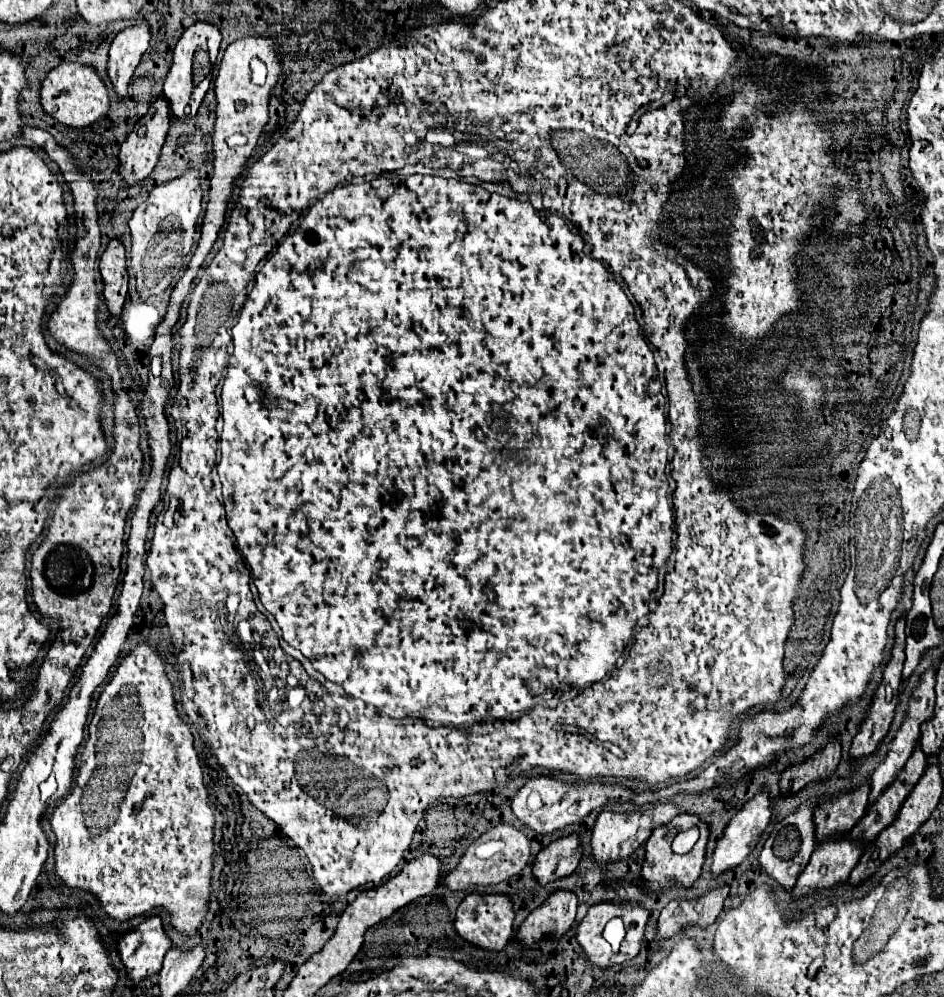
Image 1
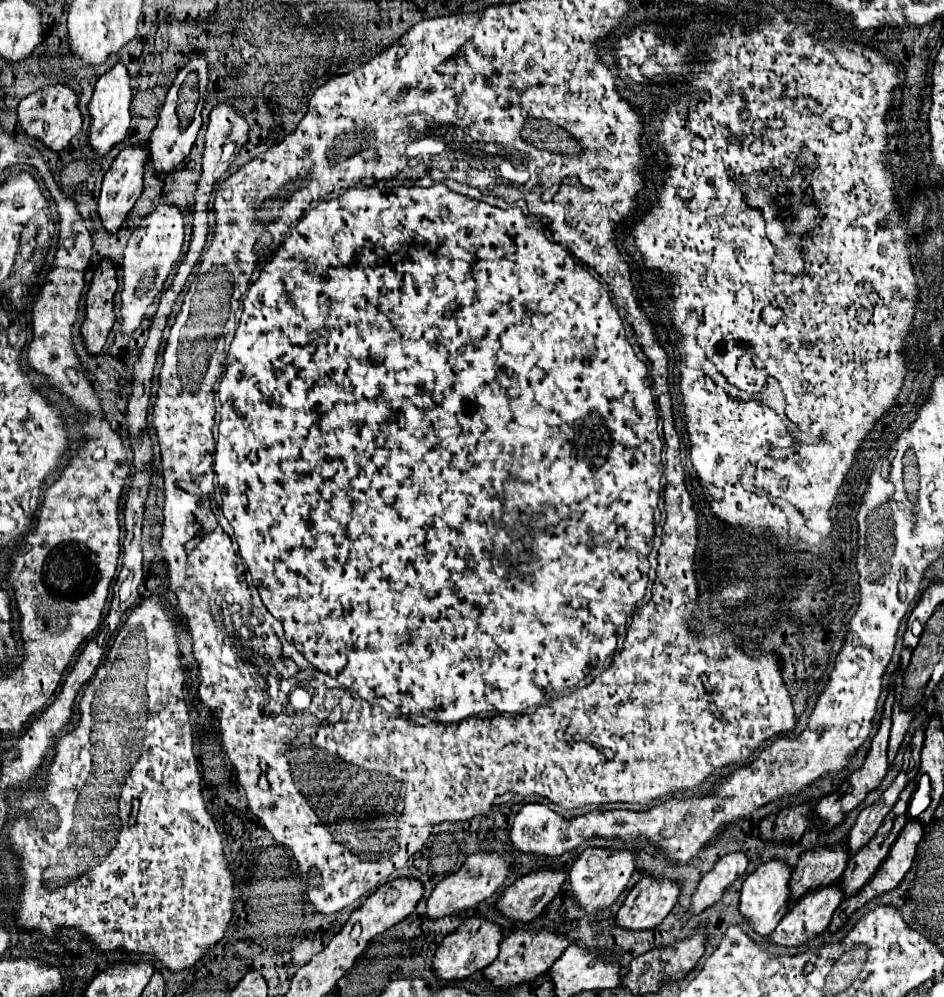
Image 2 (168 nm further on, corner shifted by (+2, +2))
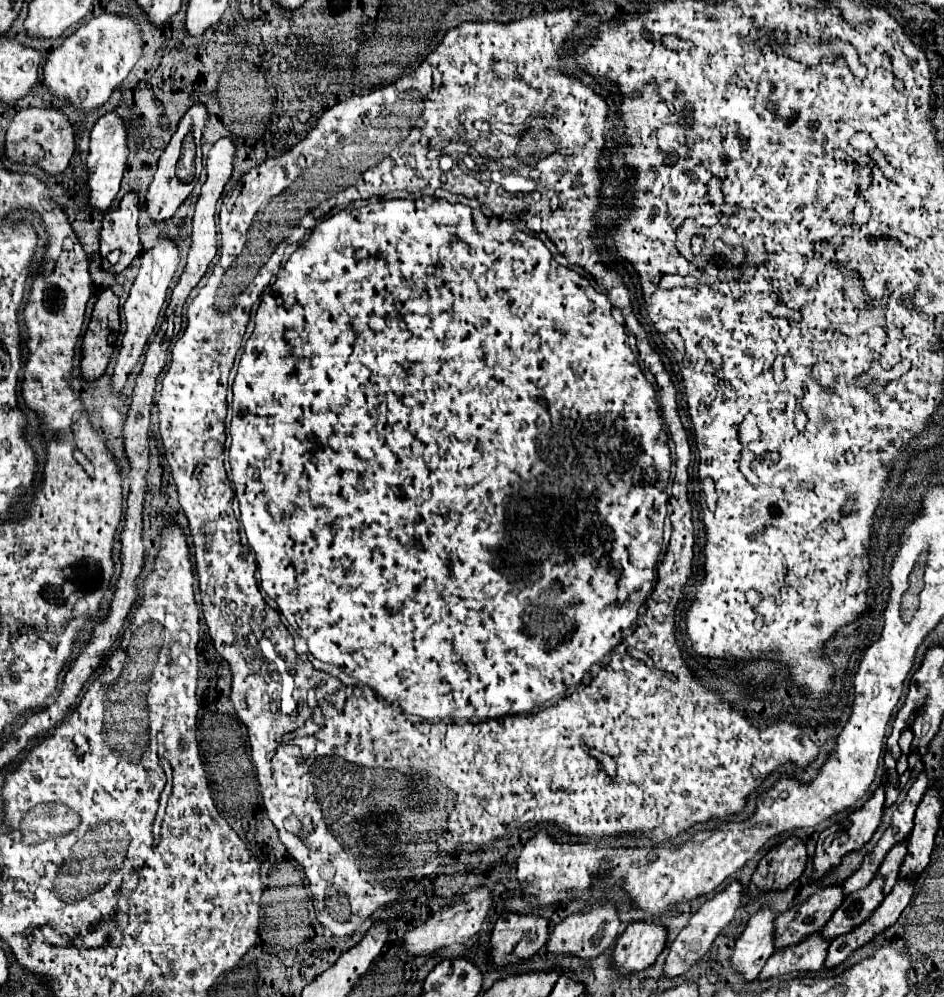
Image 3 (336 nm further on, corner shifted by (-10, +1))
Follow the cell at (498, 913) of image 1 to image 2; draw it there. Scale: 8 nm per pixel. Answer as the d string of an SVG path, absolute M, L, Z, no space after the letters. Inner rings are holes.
M477 917L465 919L463 925L457 929L457 933L447 935L441 941L441 945L433 957L431 969L439 981L463 981L471 973L485 969L487 965L493 963L493 959L499 953L499 943L501 943L501 927L493 925L487 919L477 919Z

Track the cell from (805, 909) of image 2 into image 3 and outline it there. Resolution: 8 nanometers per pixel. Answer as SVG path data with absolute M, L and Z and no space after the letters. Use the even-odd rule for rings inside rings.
M821 932L809 934L805 940L793 946L777 948L773 956L767 960L759 978L767 980L771 976L781 976L789 972L817 972L827 958L829 940L823 938Z

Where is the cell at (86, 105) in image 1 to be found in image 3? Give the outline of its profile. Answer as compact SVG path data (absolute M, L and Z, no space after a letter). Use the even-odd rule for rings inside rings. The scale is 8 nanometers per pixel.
M21 108L7 130L7 140L5 140L5 154L13 162L33 162L39 164L45 172L57 174L63 172L75 152L75 130L63 114L63 110L55 108Z

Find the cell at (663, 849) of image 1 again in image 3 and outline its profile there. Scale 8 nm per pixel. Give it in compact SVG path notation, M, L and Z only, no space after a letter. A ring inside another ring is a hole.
M631 922L619 936L613 964L617 970L637 972L651 966L663 952L667 942L667 928L653 922Z

